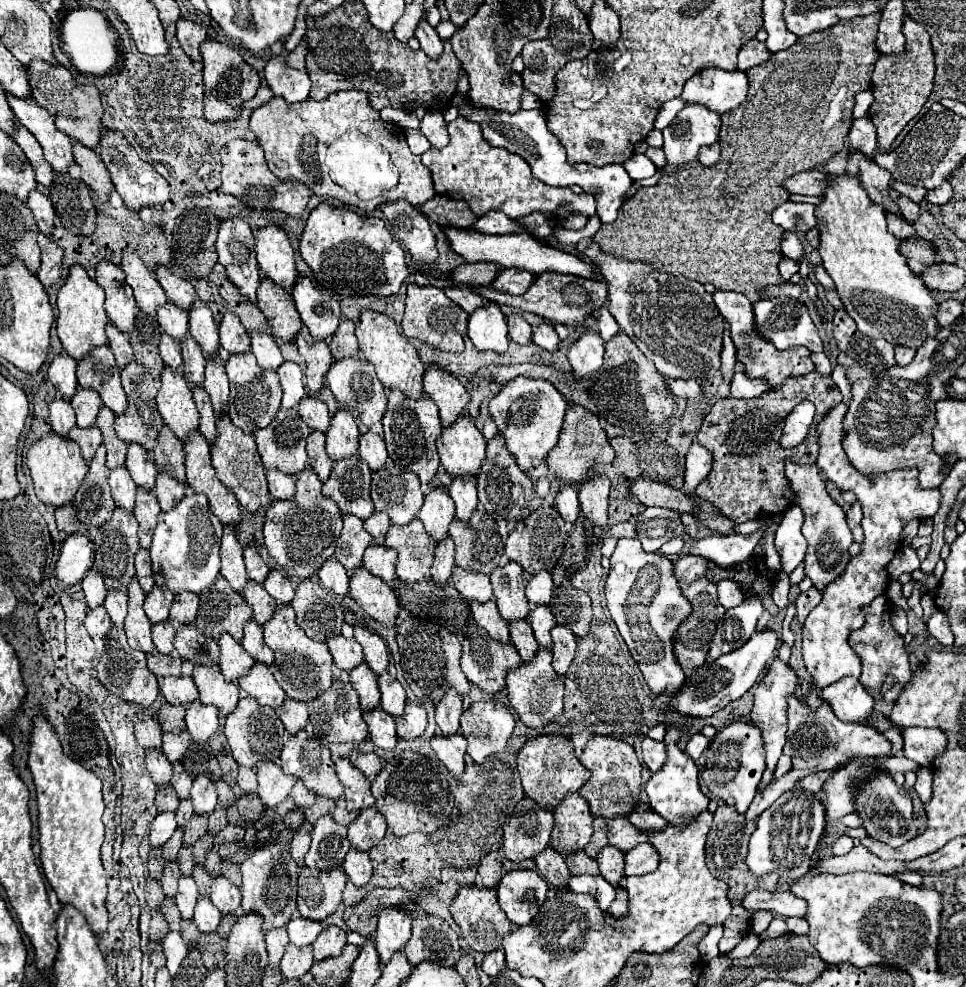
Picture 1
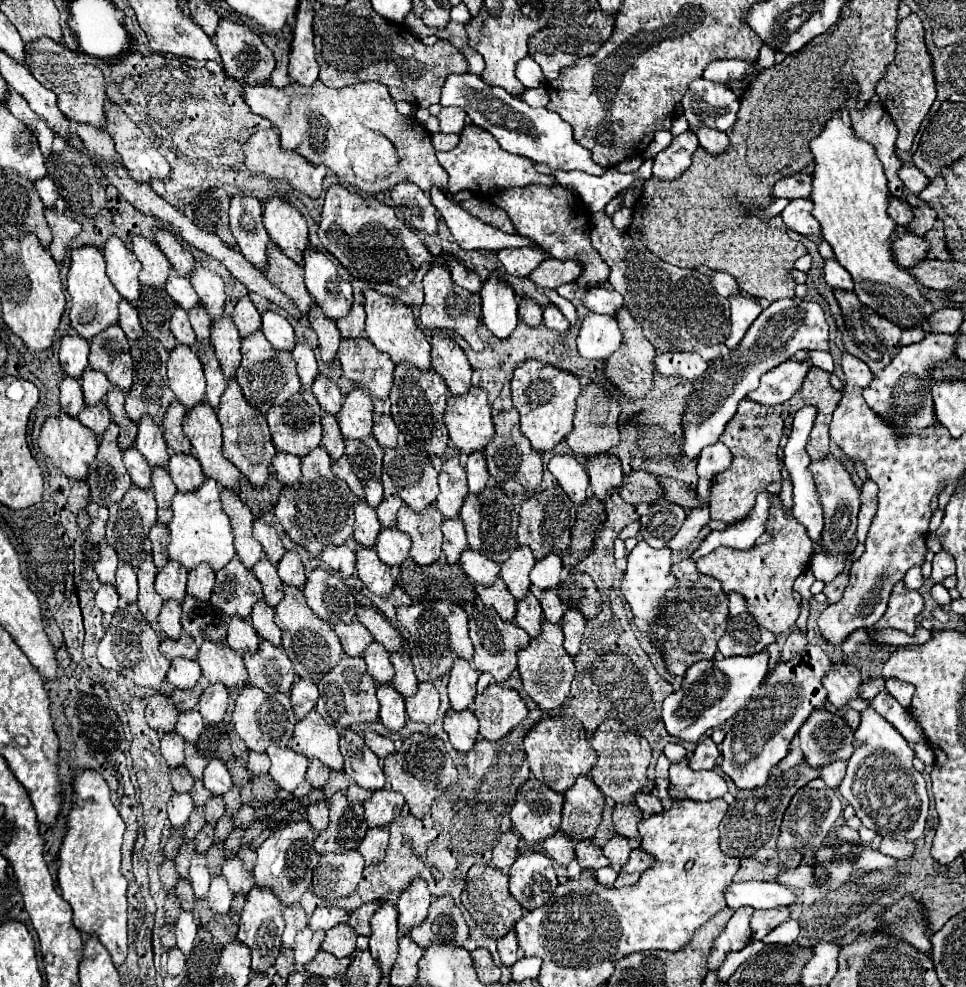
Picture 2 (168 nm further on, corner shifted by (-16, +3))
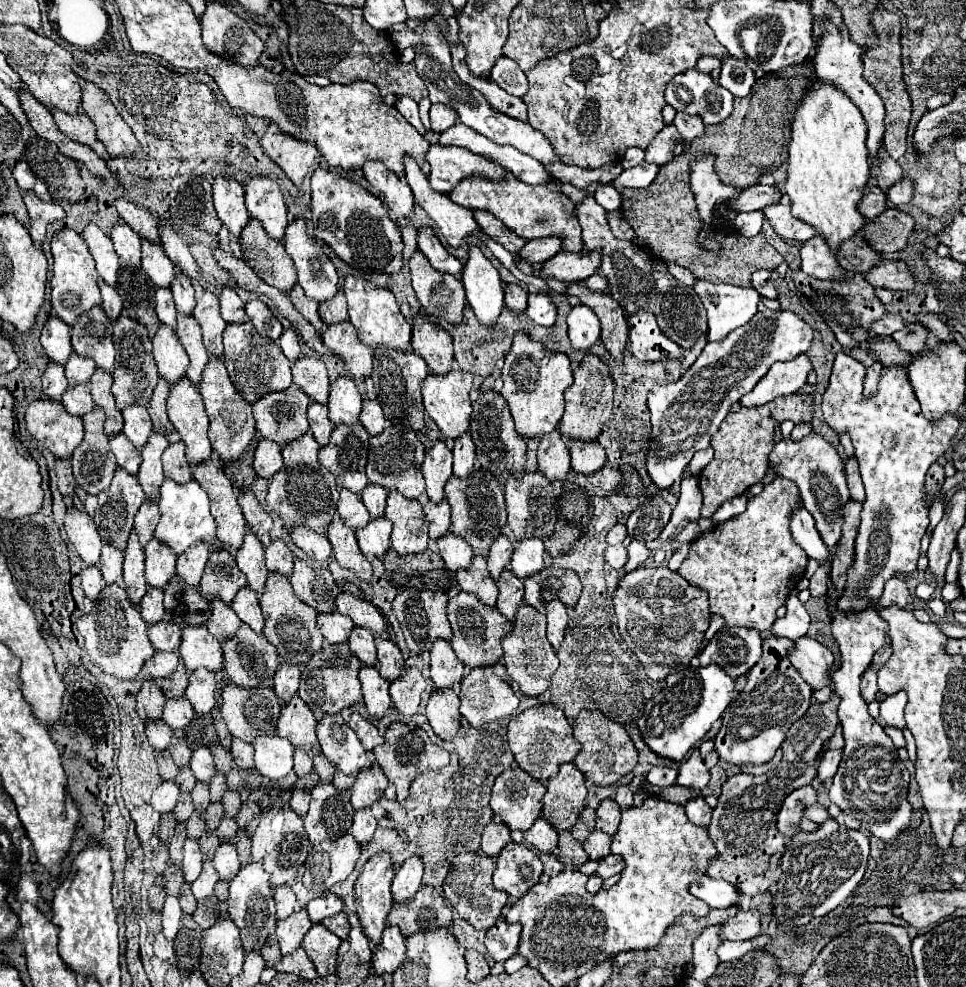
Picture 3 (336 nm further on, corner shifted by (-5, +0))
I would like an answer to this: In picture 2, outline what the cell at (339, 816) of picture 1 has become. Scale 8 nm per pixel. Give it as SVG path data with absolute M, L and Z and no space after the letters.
M350 784L348 786L348 800L350 802L356 802L356 804L362 804L362 800L368 800L372 794L368 790L362 790L360 786L356 784Z

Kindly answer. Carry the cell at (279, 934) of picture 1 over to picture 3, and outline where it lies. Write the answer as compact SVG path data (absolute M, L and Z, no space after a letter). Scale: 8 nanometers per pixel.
M289 885L275 887L275 903L277 903L277 919L287 919L295 907L295 893Z

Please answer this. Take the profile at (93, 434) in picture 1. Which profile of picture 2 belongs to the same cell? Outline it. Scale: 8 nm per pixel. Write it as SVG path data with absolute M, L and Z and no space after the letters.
M98 404L98 406L94 406L94 408L88 408L88 406L86 406L86 408L78 414L78 420L80 420L86 428L90 428L92 432L96 432L98 438L104 436L108 424L112 424L110 412L108 412L106 404Z

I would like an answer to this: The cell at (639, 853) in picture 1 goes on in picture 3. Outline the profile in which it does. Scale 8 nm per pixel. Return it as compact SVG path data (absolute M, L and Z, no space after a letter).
M607 855L605 859L601 859L601 861L599 861L599 867L597 867L595 875L603 877L603 879L609 879L609 877L613 877L613 875L621 873L621 871L623 871L623 867L625 867L625 863L623 863L621 855Z

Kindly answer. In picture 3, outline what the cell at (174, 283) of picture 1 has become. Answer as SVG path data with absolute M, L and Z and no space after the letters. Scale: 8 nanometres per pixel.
M117 197L115 199L115 207L117 207L117 213L119 217L135 231L139 233L141 237L153 241L153 243L159 243L159 233L157 233L157 217L151 215L145 207L125 199L125 197Z

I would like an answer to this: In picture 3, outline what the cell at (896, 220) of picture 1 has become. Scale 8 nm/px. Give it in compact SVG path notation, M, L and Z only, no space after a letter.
M867 183L861 203L859 203L859 211L861 215L865 215L867 219L875 219L877 215L881 215L887 209L887 199L885 193L875 185L875 183Z

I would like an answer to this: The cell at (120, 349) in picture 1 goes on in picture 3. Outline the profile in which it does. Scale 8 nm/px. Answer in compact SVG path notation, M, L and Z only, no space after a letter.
M99 277L97 281L99 281L99 289L101 289L101 299L103 299L101 307L105 309L107 317L109 317L111 321L115 321L115 319L121 315L123 301L121 301L119 293L117 293L113 287L109 287L109 285L107 285L107 283L105 283L101 277Z

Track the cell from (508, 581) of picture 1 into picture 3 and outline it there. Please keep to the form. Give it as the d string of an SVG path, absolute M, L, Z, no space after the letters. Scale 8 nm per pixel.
M499 535L493 541L493 545L489 547L489 557L487 557L487 569L489 569L493 579L499 579L501 571L509 567L511 553L513 553L513 545L511 545L509 537L507 535Z

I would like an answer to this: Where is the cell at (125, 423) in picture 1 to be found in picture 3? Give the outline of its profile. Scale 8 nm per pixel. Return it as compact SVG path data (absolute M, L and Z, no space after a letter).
M121 315L115 323L113 323L113 343L115 343L115 369L113 369L113 385L111 385L111 393L115 395L117 407L125 409L127 405L135 403L135 405L147 405L147 401L153 395L153 389L157 385L159 373L153 361L153 353L151 353L151 339L149 333L145 329L145 325L141 325L135 319L129 319L127 315Z

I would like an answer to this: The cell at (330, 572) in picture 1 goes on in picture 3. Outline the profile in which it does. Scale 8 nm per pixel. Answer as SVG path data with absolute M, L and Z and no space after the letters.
M295 525L291 527L291 539L295 541L297 547L301 547L309 557L317 561L325 561L331 557L331 543L325 535L311 531L305 525Z

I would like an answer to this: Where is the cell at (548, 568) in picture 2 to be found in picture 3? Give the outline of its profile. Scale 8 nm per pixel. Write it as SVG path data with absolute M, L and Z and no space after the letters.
M525 537L513 543L513 559L511 569L519 579L525 579L529 575L535 575L543 569L543 541L537 537Z

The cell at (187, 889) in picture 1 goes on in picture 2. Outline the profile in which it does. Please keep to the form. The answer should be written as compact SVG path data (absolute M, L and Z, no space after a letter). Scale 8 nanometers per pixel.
M194 854L192 864L190 864L190 882L192 882L192 890L194 890L196 898L206 900L206 894L210 888L210 874L206 868L206 856Z

